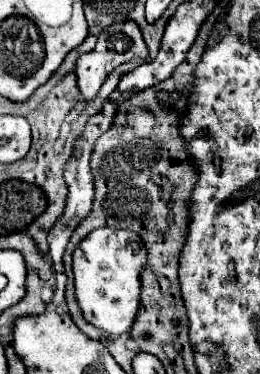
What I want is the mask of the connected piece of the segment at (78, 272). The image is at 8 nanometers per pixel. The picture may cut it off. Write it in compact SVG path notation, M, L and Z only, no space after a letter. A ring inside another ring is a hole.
M97 228L89 232L85 240L73 252L73 276L75 298L83 312L83 318L95 328L119 336L131 330L133 318L139 308L141 280L139 272L145 266L145 246L141 238L131 230Z

